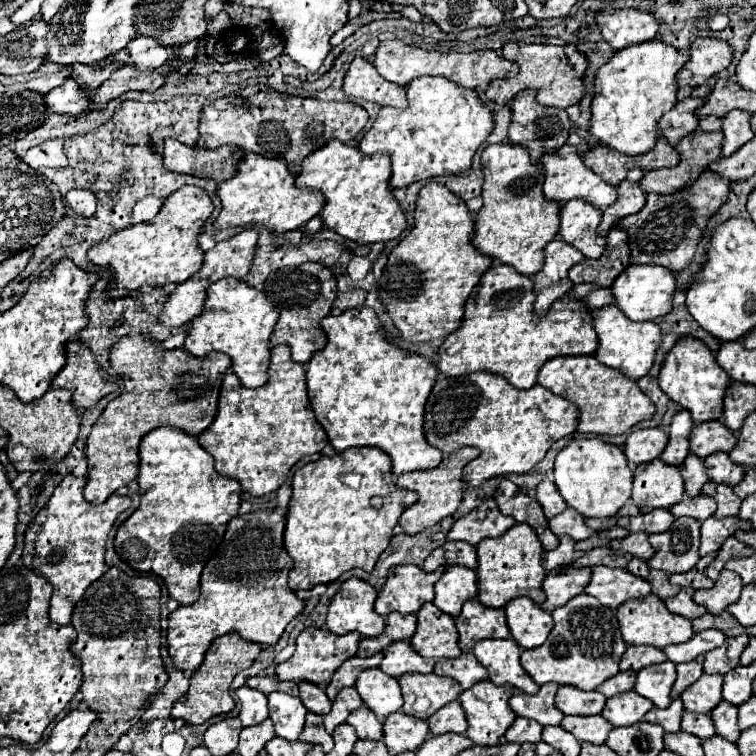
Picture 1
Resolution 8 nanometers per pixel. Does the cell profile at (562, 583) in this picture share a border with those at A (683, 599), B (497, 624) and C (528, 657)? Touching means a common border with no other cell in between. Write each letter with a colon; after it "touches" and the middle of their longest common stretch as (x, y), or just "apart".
A: apart
B: apart
C: touches (567, 602)

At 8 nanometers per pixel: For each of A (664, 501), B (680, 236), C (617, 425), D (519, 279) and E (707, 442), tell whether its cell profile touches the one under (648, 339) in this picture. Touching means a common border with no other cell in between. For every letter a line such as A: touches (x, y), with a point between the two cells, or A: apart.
A: apart
B: apart
C: touches (614, 369)
D: touches (595, 332)
E: apart

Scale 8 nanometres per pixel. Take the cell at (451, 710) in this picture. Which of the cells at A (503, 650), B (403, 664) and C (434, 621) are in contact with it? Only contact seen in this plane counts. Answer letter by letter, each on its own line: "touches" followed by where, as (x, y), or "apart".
A: apart
B: apart
C: apart

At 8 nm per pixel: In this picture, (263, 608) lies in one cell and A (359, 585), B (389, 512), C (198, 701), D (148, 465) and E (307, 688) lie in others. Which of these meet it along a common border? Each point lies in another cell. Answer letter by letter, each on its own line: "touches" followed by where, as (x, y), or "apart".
A: apart
B: touches (287, 552)
C: touches (222, 635)
D: touches (209, 560)
E: apart

